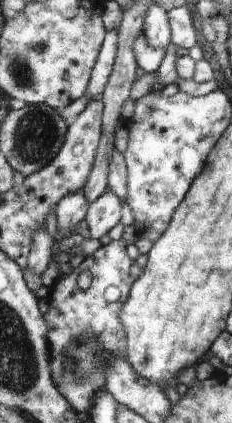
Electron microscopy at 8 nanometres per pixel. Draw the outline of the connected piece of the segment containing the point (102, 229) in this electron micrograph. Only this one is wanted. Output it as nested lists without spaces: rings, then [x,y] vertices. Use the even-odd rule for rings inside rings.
[[[110,189],[104,191],[89,204],[85,223],[89,228],[89,238],[100,240],[120,222],[122,202]]]

